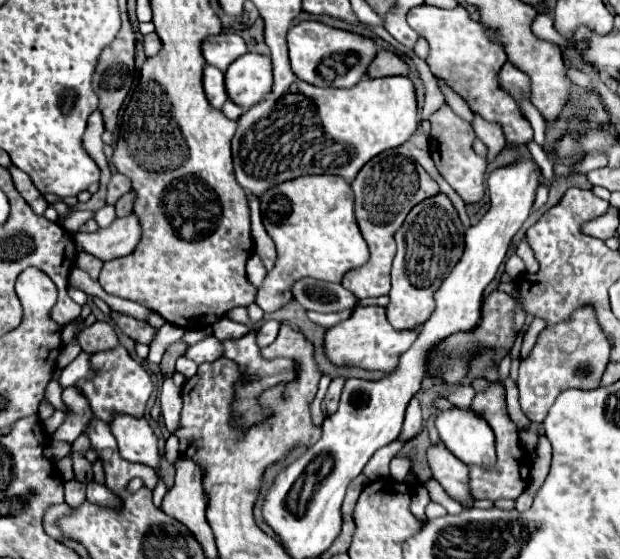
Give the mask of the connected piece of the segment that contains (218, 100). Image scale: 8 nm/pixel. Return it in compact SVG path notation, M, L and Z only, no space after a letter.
M205 65L203 67L203 89L205 89L207 101L215 109L221 109L223 103L227 101L227 93L223 89L223 71L219 71L217 67Z

